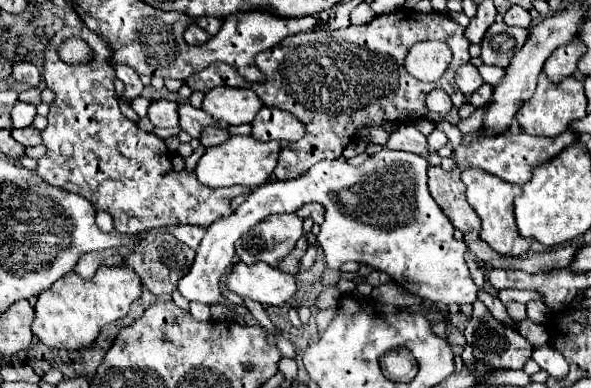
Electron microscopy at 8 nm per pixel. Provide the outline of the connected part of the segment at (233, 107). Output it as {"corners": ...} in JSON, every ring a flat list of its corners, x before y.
{"corners":[[216,86,206,92,202,110,214,116,220,122,230,126,250,124,258,110,262,108,262,100,250,88,230,88,230,86]]}

